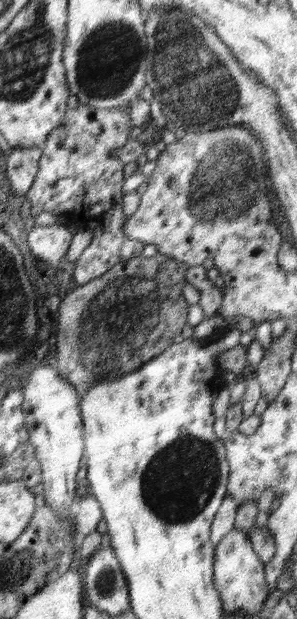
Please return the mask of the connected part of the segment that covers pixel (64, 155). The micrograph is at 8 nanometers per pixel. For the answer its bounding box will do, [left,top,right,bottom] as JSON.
[24,104,145,288]

